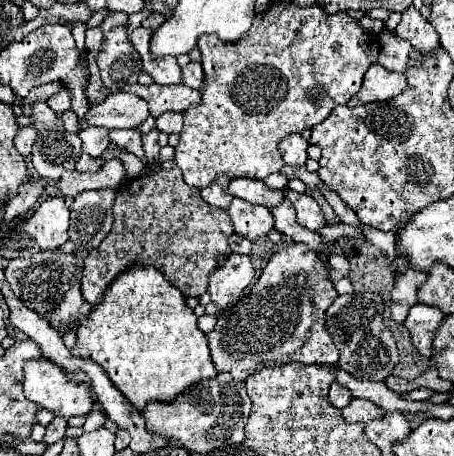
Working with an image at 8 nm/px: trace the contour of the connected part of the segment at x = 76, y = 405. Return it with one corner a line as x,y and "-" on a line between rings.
45,357
33,359
25,363
25,397
29,401
39,403
43,409
53,411
57,417
77,417
77,415
87,415
93,407
92,392
87,383
75,383
67,377
67,371
61,369
59,365
51,363

